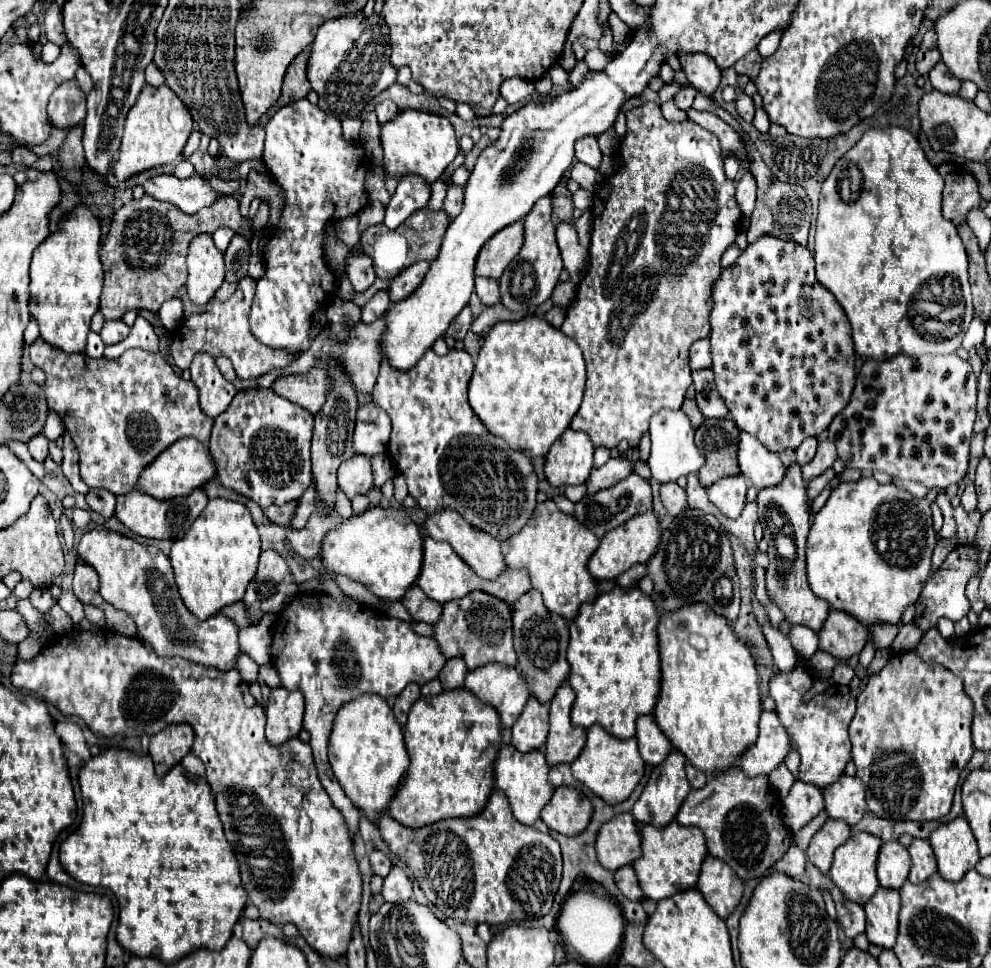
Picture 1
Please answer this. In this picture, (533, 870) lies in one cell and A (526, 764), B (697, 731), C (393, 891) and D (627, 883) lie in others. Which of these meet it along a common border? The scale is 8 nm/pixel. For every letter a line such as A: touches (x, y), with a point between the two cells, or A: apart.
A: touches (511, 809)
B: apart
C: touches (409, 876)
D: apart

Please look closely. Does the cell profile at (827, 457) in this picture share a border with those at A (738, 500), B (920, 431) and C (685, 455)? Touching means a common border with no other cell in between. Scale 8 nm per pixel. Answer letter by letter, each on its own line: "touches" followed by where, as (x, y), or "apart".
A: apart
B: touches (834, 446)
C: apart

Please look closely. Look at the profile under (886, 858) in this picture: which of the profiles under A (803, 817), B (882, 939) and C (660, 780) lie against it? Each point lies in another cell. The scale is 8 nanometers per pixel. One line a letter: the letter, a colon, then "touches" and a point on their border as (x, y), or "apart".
A: apart
B: touches (889, 887)
C: apart

